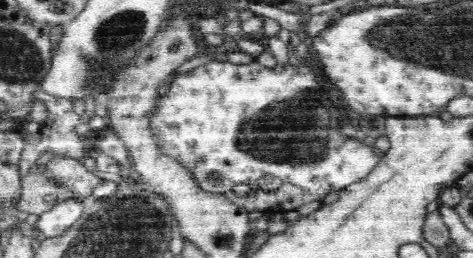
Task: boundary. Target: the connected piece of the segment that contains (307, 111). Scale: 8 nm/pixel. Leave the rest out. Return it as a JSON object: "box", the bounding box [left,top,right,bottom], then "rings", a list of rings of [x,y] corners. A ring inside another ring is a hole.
{"box":[150,60,384,213],"rings":[[[211,60],[202,66],[185,72],[184,74],[179,74],[179,77],[175,76],[173,78],[171,85],[169,85],[167,95],[159,99],[158,106],[155,108],[155,113],[150,115],[150,130],[160,152],[176,159],[180,165],[185,169],[188,169],[193,176],[193,179],[203,191],[220,193],[231,203],[243,206],[247,208],[249,212],[265,212],[266,210],[274,211],[274,213],[290,212],[301,207],[301,205],[305,205],[305,203],[322,200],[324,196],[327,195],[327,193],[331,193],[331,191],[340,191],[351,184],[357,183],[357,181],[361,181],[361,179],[365,179],[384,156],[383,152],[365,146],[361,141],[361,137],[353,139],[339,132],[339,125],[343,122],[339,121],[339,111],[337,111],[337,109],[333,107],[333,103],[327,99],[325,91],[326,90],[317,82],[313,70],[311,70],[309,66],[305,66],[303,61],[298,66],[291,66],[289,63],[282,66],[277,63],[274,68],[267,68],[266,66],[259,64],[257,60],[245,65],[237,65],[228,61],[222,62]],[[211,173],[220,176],[221,181],[219,184],[213,185],[209,183],[207,177],[209,177]],[[266,174],[272,174],[273,177],[278,177],[282,181],[283,188],[269,192],[267,190],[259,189],[259,182],[257,181],[261,180],[261,177]],[[238,183],[249,185],[251,191],[248,196],[238,196],[233,192],[232,187],[235,187]]]}

